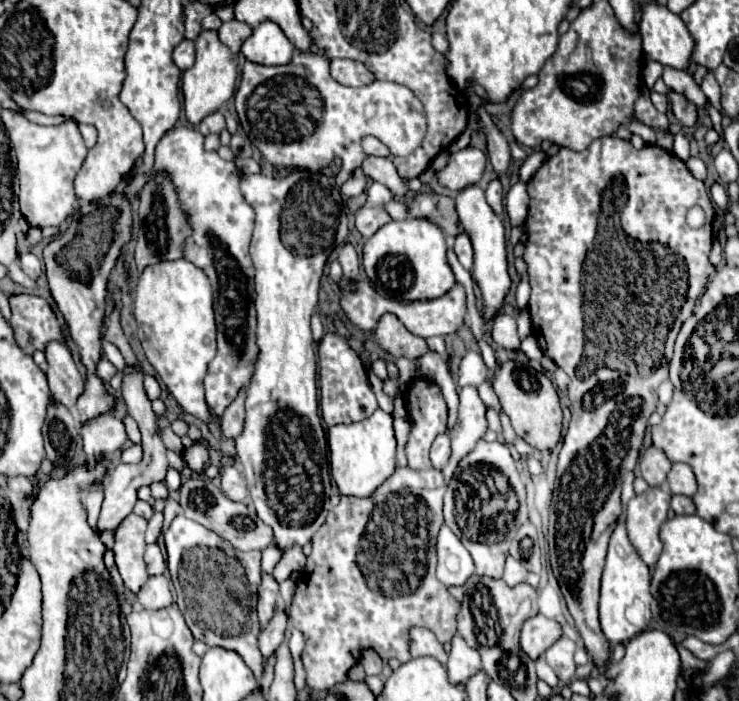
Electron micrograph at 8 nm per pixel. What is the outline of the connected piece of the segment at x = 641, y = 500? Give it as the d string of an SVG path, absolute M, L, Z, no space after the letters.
M649 486L627 504L627 532L643 562L653 570L661 556L659 526L667 520L671 494L661 486Z

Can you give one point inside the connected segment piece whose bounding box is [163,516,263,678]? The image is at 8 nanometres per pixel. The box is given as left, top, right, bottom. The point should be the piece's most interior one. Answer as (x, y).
(216, 585)

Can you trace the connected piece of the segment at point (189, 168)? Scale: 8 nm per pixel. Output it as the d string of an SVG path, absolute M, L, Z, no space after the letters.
M181 126L165 132L161 142L157 144L155 166L153 172L165 170L179 194L183 210L189 214L189 222L193 224L193 236L185 242L185 260L193 262L201 268L213 286L213 308L217 320L217 356L209 362L209 372L204 379L205 400L211 412L215 414L217 422L221 422L221 414L225 408L235 400L239 388L247 386L253 374L253 364L257 358L257 344L255 344L255 284L253 284L253 266L249 258L249 242L253 234L253 220L255 212L245 202L239 190L241 174L232 161L223 160L217 152L203 150L203 134L197 128Z

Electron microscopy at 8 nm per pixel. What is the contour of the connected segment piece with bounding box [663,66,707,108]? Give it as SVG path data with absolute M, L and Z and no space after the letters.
M665 66L665 70L663 70L663 82L665 82L671 90L685 94L685 96L687 96L691 102L695 102L699 108L703 108L703 106L707 104L705 94L703 94L701 88L695 84L695 80L693 80L693 76L691 76L689 72L685 72L685 70L673 70L671 66Z

